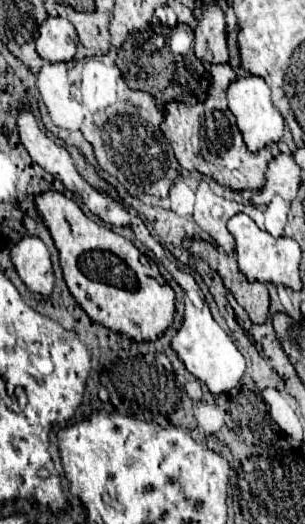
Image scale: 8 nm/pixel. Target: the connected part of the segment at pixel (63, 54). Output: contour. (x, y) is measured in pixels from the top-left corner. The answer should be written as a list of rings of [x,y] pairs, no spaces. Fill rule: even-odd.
[[[48,17],[40,25],[36,51],[44,61],[50,63],[70,61],[76,55],[76,45],[78,45],[78,35],[70,21],[62,17]]]

